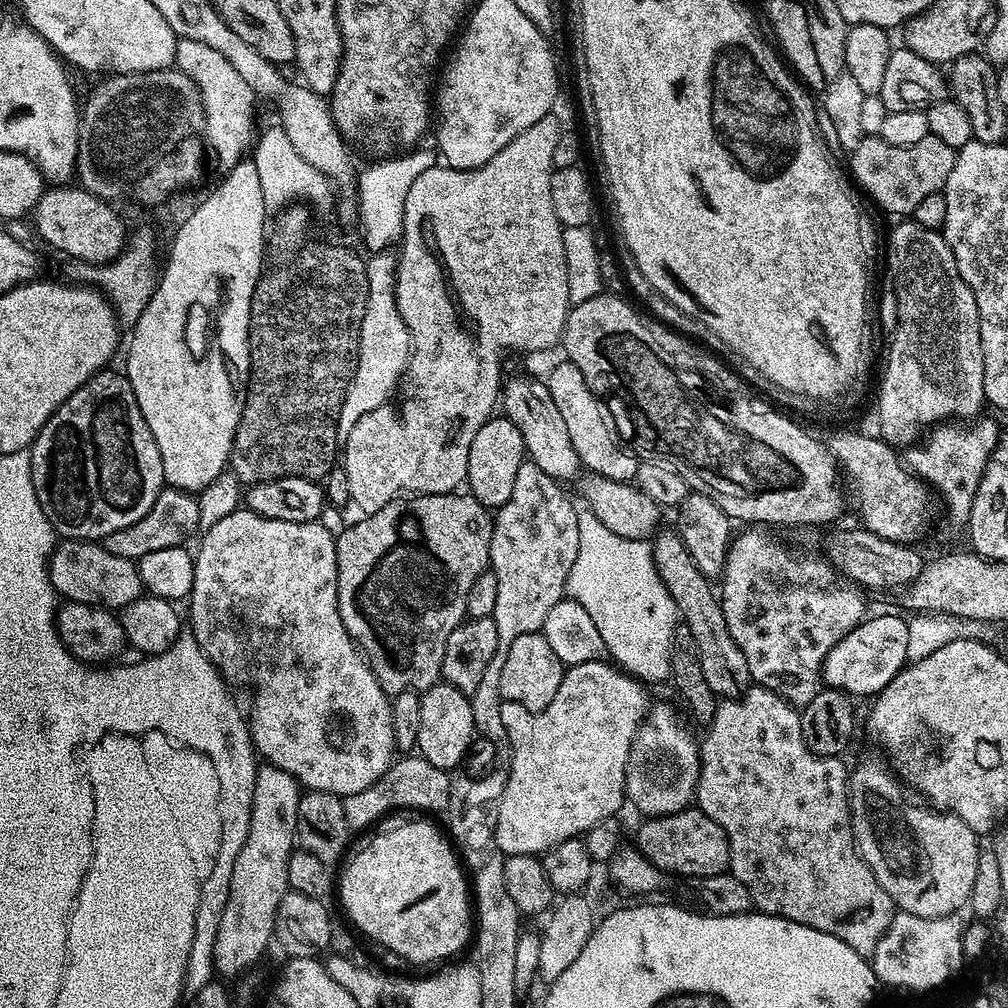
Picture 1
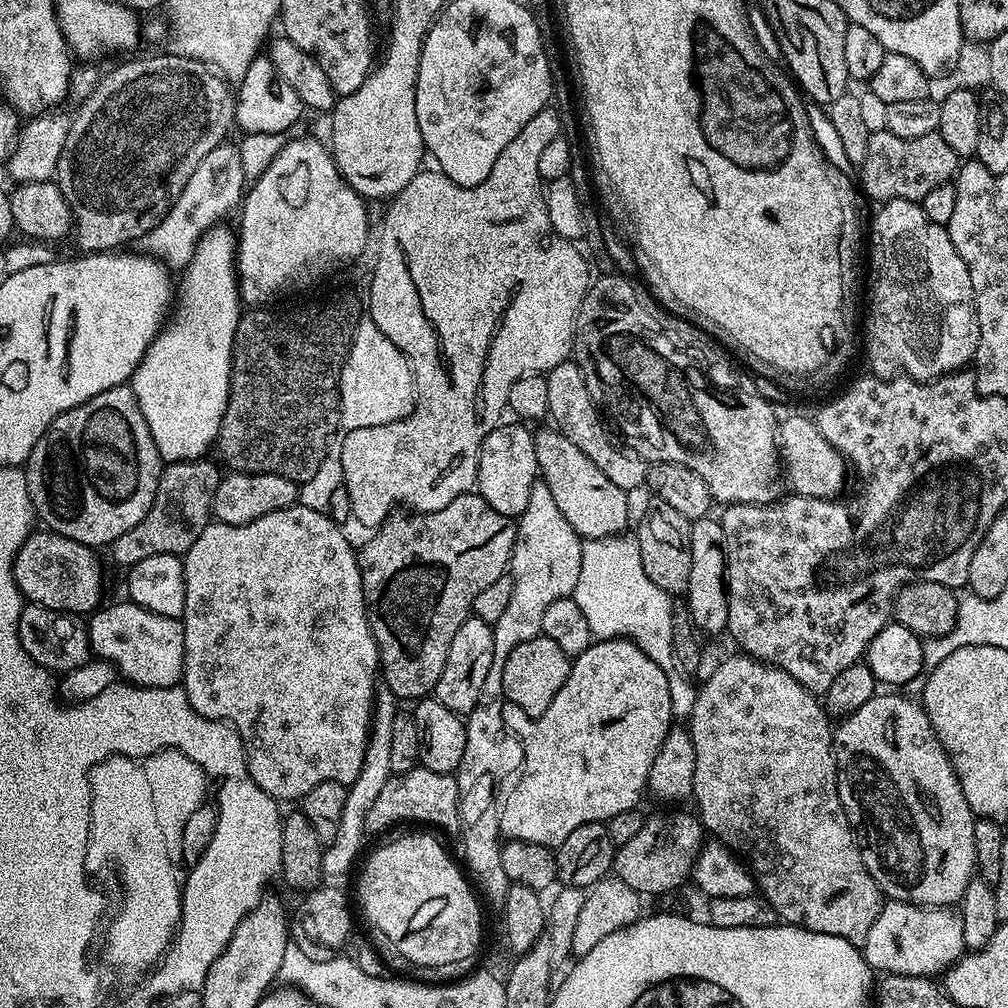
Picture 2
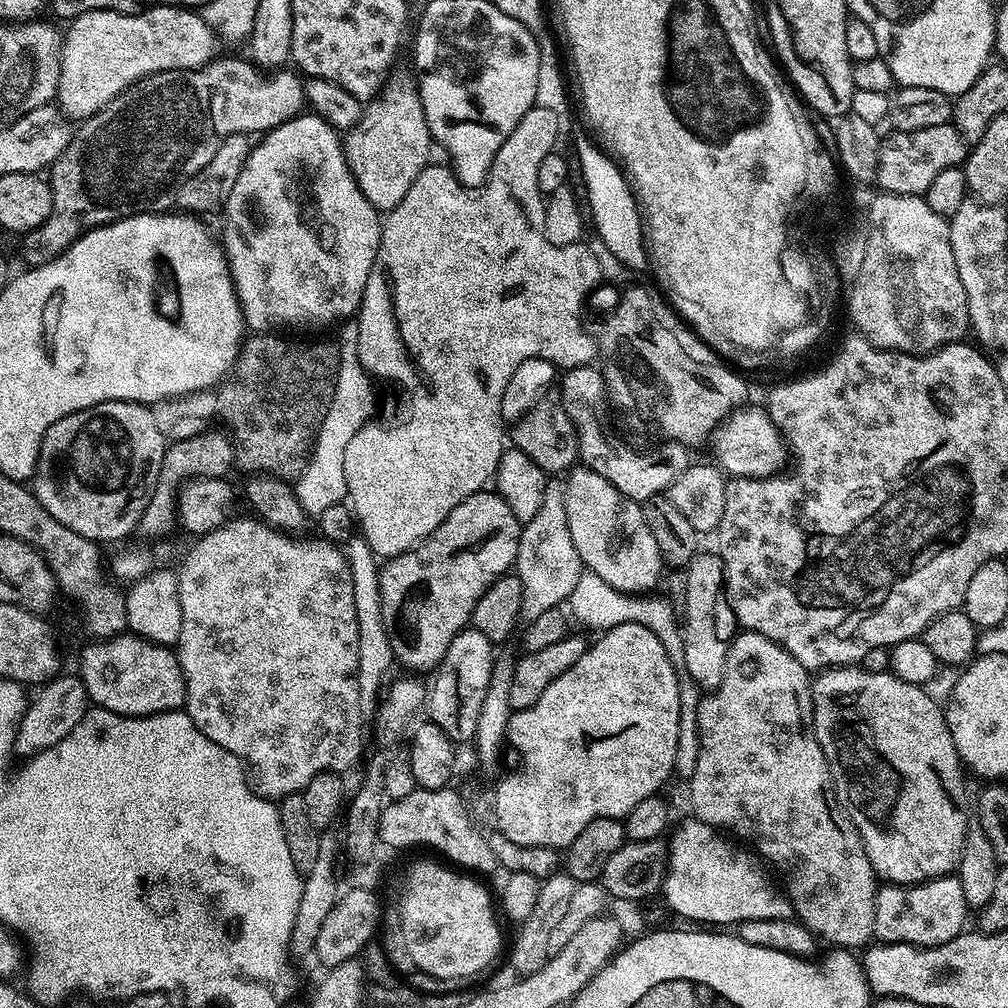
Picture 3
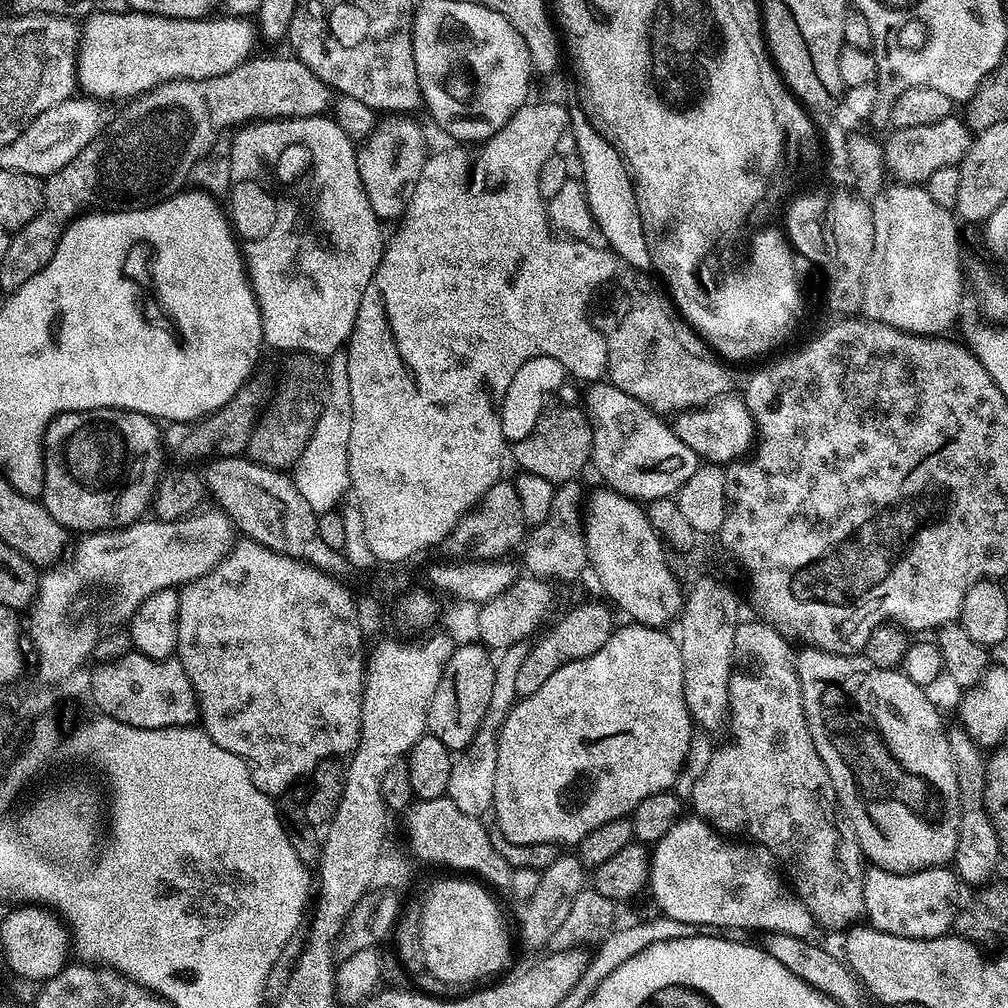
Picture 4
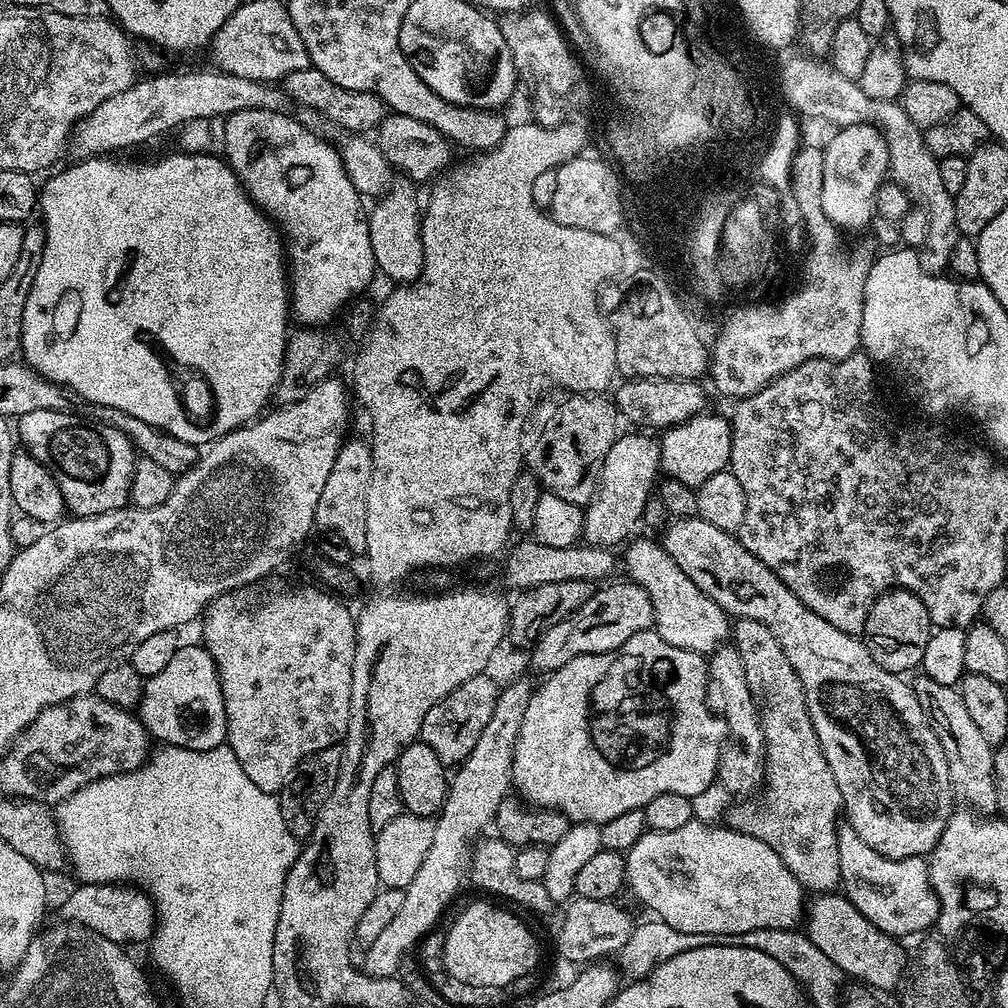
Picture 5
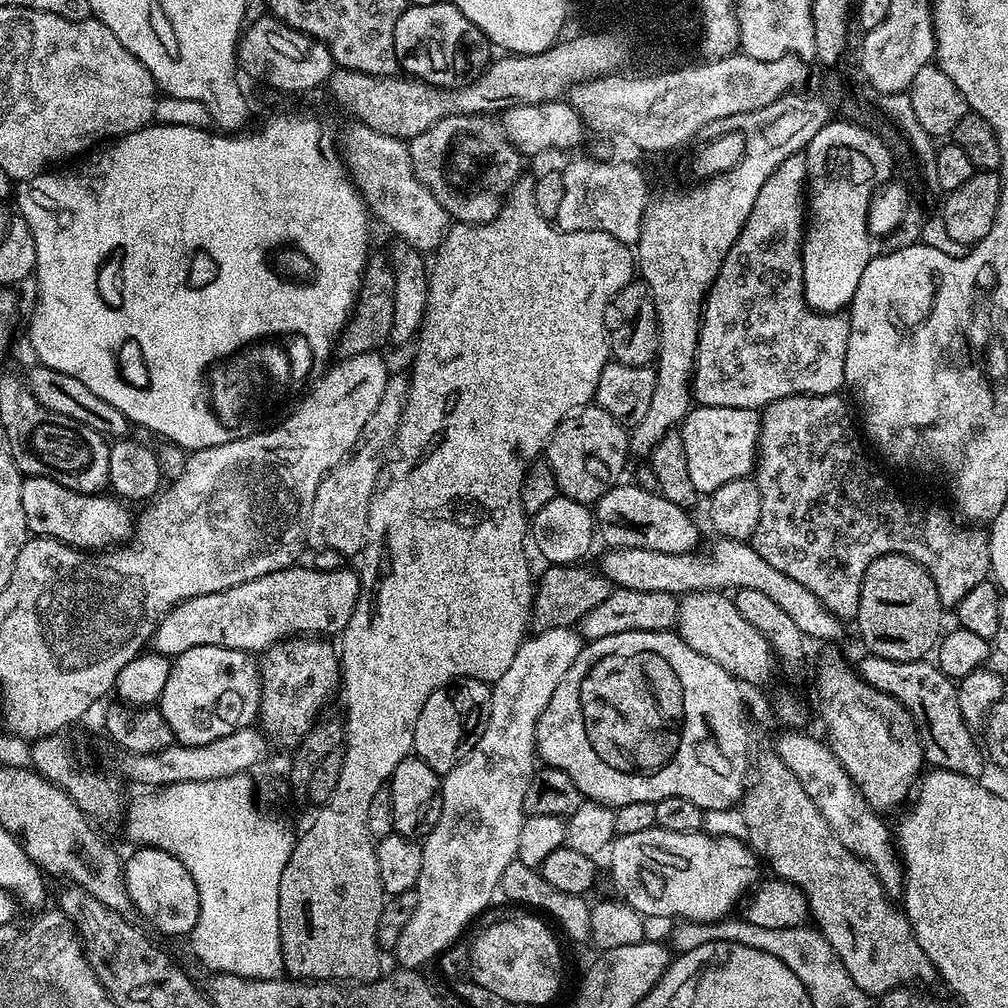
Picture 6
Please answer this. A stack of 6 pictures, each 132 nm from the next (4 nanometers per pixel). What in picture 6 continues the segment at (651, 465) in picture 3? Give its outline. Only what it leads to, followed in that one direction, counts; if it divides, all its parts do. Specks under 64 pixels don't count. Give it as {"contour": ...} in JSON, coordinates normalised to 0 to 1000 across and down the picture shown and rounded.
{"contour":[[[690,403],[679,414],[673,428],[685,458],[685,478],[688,478],[692,490],[705,490],[720,478],[737,476],[750,463],[750,439],[754,434],[751,406]]]}

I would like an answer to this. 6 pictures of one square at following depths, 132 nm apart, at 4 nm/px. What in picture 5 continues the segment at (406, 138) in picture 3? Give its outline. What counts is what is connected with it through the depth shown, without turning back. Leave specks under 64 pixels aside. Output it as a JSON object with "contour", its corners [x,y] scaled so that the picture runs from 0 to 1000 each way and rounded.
{"contour":[[[404,177],[390,178],[386,188],[372,199],[364,211],[367,244],[371,248],[373,264],[378,275],[386,274],[394,283],[409,281],[417,274],[421,263],[421,245],[417,231],[418,199],[413,199],[414,184]]]}

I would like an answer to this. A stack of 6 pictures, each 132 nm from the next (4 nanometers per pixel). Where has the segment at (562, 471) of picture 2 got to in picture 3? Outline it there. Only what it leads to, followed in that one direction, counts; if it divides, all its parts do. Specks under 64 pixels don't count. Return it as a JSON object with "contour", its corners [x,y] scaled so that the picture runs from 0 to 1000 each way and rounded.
{"contour":[[[571,462],[563,469],[562,475],[560,476],[560,501],[562,502],[562,522],[565,522],[565,534],[569,534],[569,546],[573,546],[575,559],[582,566],[593,569],[599,577],[614,584],[615,587],[637,589],[642,585],[650,584],[647,582],[654,577],[655,563],[657,564],[655,547],[653,546],[653,538],[649,538],[649,530],[645,530],[645,522],[641,522],[639,505],[632,497],[621,494],[621,490],[617,490],[609,482],[605,482],[605,478],[601,478],[601,474],[597,474],[597,470],[593,470],[589,466],[578,462]]]}

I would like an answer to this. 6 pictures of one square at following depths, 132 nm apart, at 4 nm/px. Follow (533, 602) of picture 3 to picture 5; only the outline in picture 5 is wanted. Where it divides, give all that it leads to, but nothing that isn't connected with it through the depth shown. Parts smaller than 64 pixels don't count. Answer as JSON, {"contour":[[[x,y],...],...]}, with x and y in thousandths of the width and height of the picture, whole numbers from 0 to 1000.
{"contour":[[[647,431],[635,432],[639,433],[612,432],[607,445],[599,451],[593,464],[589,491],[579,504],[578,539],[591,540],[595,544],[607,544],[615,539],[618,541],[624,535],[623,527],[634,518],[643,500],[643,491],[646,488],[648,491],[653,476],[651,468],[656,465],[654,436]]]}

